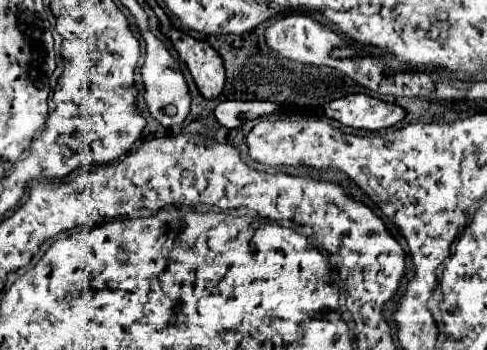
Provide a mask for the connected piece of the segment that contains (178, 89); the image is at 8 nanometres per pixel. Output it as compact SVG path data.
M143 20L141 36L147 42L147 56L145 56L145 64L141 68L143 82L145 82L145 102L147 102L147 108L149 108L151 116L159 124L163 124L165 128L181 124L187 118L187 114L189 114L191 96L189 96L187 82L185 82L185 78L183 78L183 74L179 70L179 62L169 54L165 44L149 30L149 20Z

